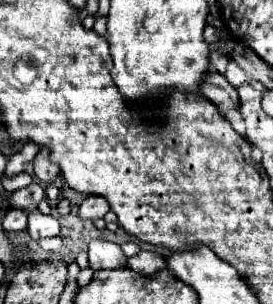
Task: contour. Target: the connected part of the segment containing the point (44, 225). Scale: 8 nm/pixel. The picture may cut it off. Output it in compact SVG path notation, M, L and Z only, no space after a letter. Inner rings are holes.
M32 212L28 216L28 228L26 232L30 234L32 240L42 240L42 238L50 238L50 236L58 236L60 232L60 226L58 226L58 220L54 216L46 216L46 214L40 214L40 212Z

